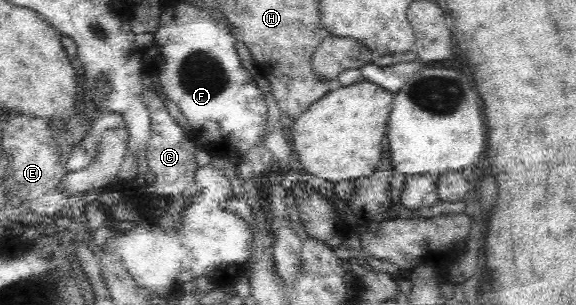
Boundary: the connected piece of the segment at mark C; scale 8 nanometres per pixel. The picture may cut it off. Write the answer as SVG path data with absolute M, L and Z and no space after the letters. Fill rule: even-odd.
M145 88L142 95L151 117L151 138L146 148L151 194L169 198L177 196L195 184L195 172L200 168L195 162L195 144L169 115L163 100L155 94L155 90Z

